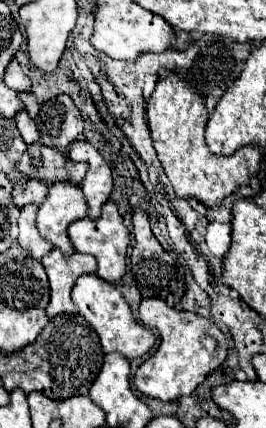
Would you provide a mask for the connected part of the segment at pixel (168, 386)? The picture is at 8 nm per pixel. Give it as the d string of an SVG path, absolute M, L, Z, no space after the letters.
M144 298L140 304L140 320L144 326L152 326L152 330L160 334L160 348L136 370L134 376L136 390L148 398L160 402L176 402L182 396L190 396L206 378L206 374L218 368L226 358L228 344L224 334L218 330L218 326L214 326L214 322L198 314L170 308L160 298Z

